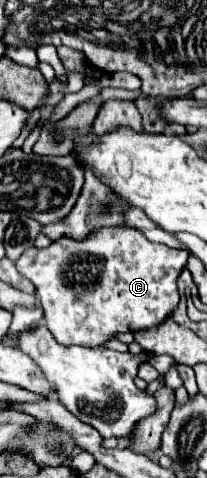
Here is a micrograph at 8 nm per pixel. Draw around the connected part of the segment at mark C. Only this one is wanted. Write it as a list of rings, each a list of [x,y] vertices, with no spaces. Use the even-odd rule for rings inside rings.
[[[127,226],[123,230],[95,230],[95,234],[89,234],[83,242],[61,238],[43,250],[31,246],[17,260],[17,270],[33,282],[37,298],[45,310],[47,328],[59,344],[97,348],[109,342],[115,334],[123,334],[127,330],[147,330],[153,328],[155,322],[169,318],[173,308],[179,304],[177,276],[187,258],[189,254],[185,250],[149,242],[139,230]]]

